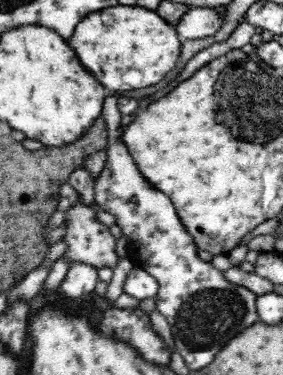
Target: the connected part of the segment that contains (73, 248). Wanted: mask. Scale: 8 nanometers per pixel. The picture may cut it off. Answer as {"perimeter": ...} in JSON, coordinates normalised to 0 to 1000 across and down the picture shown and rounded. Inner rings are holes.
{"perimeter":[[[286,525],[261,552],[237,557],[226,600],[233,600],[233,624],[219,632],[237,653],[237,667],[219,680],[223,691],[240,691],[251,704],[258,701],[304,701],[329,712],[389,712],[396,717],[420,715],[413,701],[413,672],[406,669],[410,640],[385,619],[378,600],[343,587],[332,573],[339,547],[293,544]]]}

